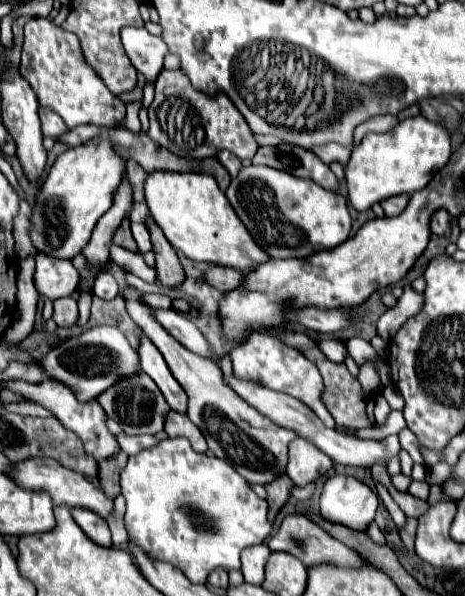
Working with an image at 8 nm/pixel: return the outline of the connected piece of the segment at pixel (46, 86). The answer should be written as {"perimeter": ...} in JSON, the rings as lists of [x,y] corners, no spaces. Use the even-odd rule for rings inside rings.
{"perimeter":[[[31,18],[25,24],[25,42],[23,42],[23,54],[21,54],[21,76],[29,82],[33,92],[37,94],[37,102],[41,108],[51,108],[55,114],[63,118],[63,122],[69,128],[81,126],[81,124],[97,124],[113,128],[117,126],[125,116],[125,104],[119,96],[115,96],[99,76],[95,76],[95,70],[83,60],[83,50],[79,44],[79,38],[73,32],[67,32],[53,24],[49,18]]]}

